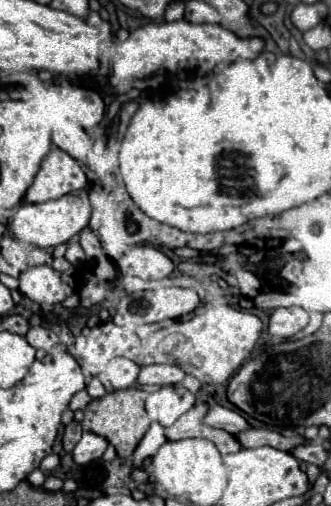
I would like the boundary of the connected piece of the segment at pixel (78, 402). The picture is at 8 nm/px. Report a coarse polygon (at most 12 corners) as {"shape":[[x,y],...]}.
{"shape":[[82,389],[70,401],[70,409],[84,409],[92,397]]}

